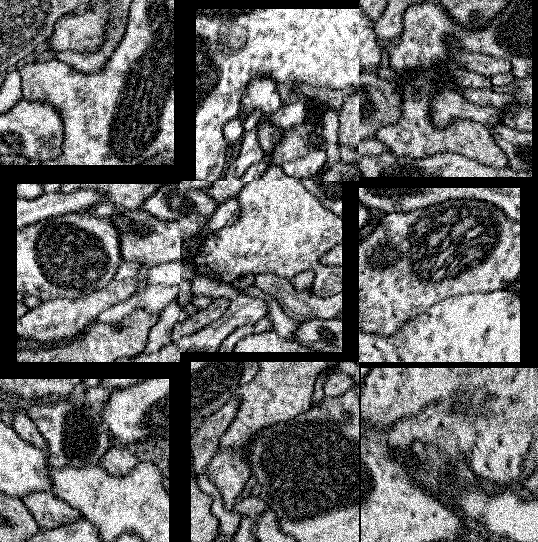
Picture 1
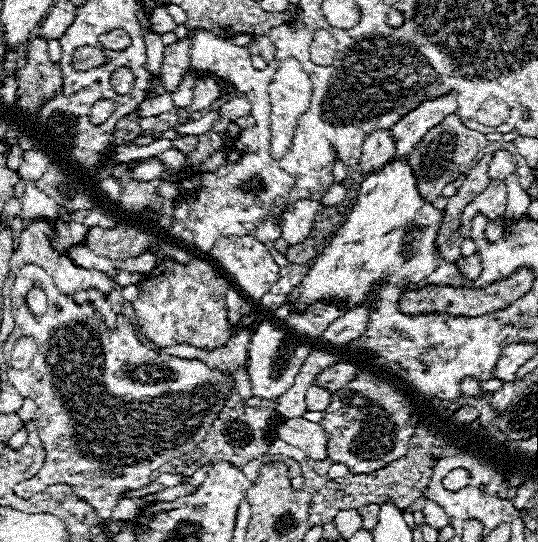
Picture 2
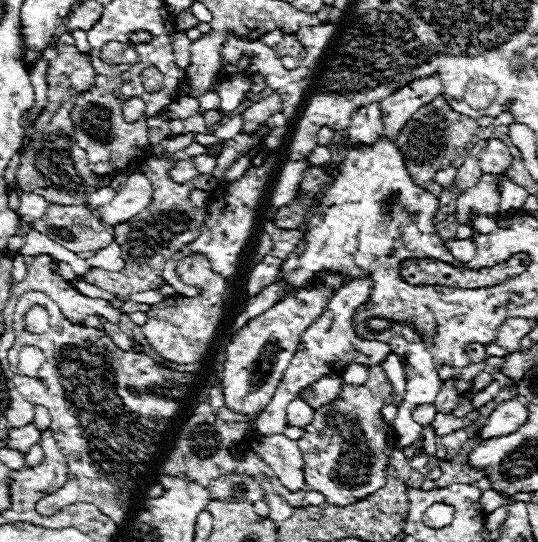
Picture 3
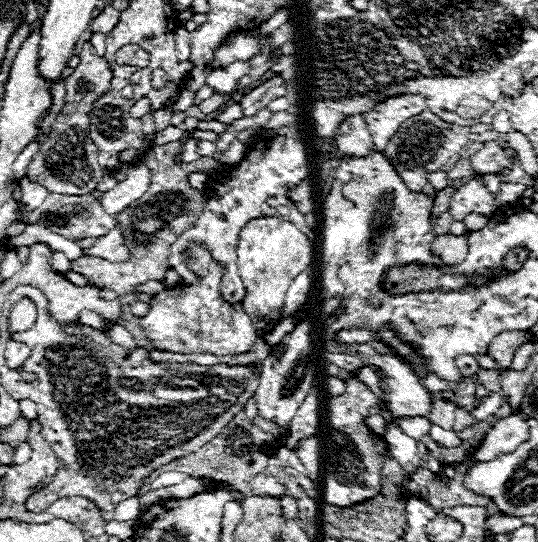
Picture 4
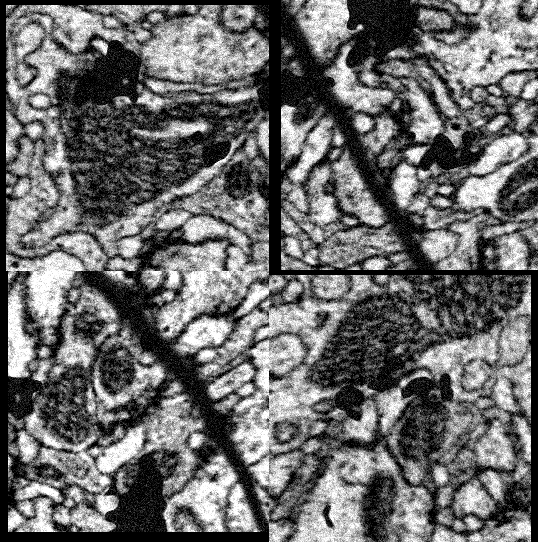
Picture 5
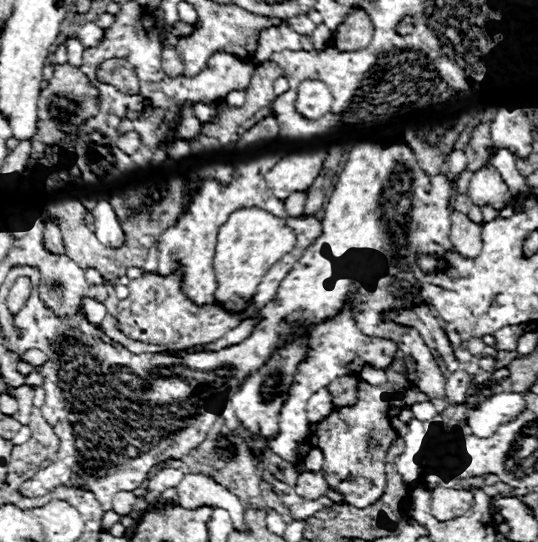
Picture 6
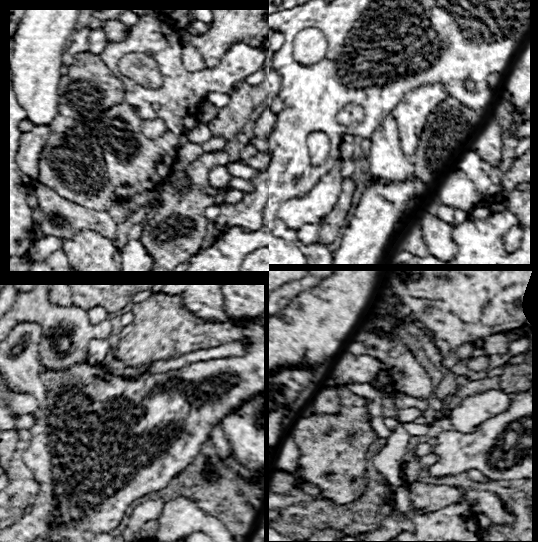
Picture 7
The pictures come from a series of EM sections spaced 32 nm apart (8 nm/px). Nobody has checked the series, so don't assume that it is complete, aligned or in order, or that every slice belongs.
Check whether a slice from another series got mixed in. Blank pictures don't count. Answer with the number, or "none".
1

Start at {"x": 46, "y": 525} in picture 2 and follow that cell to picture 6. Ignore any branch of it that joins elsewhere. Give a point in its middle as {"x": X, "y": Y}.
{"x": 59, "y": 524}

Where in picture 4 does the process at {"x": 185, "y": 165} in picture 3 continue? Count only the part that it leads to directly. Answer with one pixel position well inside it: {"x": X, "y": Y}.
{"x": 192, "y": 152}

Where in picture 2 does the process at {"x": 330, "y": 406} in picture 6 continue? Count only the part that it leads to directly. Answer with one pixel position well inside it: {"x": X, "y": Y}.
{"x": 318, "y": 400}

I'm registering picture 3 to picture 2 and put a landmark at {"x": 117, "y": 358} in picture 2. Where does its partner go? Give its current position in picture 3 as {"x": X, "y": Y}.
{"x": 131, "y": 373}

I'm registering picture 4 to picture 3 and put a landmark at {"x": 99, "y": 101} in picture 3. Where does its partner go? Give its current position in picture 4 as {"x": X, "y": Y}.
{"x": 111, "y": 100}

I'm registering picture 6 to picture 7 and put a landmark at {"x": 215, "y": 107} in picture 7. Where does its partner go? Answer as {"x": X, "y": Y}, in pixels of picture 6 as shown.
{"x": 195, "y": 120}

